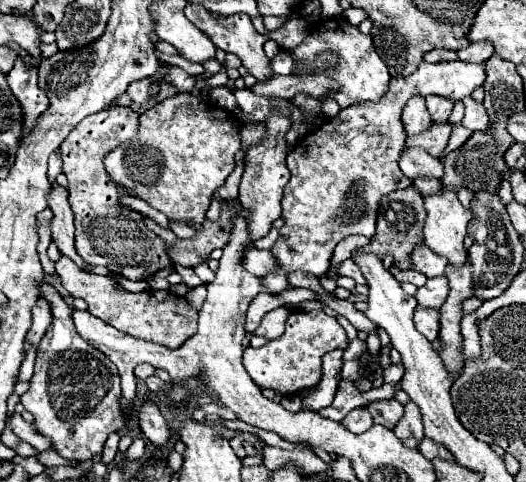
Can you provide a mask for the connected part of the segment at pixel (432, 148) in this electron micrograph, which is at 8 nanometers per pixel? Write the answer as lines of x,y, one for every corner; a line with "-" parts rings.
447,121
447,123
433,123
431,125
431,131
423,133
423,135
417,135
417,137
407,137
407,147
413,147
413,145
419,145
423,147
429,155
433,157
439,157
441,151
445,149
447,141
449,141
449,135
453,131
453,125

